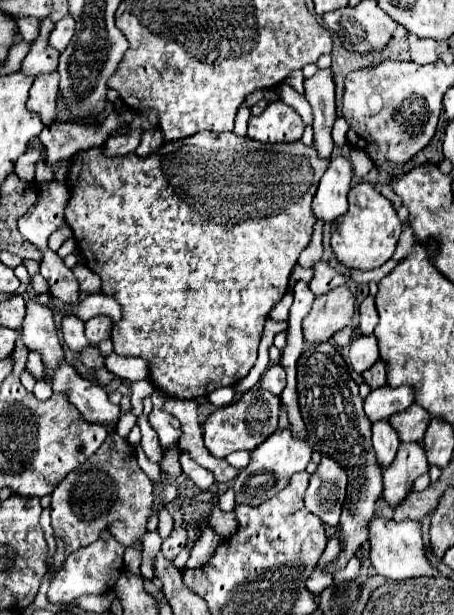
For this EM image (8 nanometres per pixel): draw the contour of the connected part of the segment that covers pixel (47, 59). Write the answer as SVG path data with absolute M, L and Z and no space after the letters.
M46 17L40 21L40 33L36 37L36 41L32 41L30 53L26 55L26 59L22 61L22 71L26 75L40 75L40 73L48 73L48 71L56 71L58 67L58 51L54 47L48 47L48 35L52 33L52 19Z

